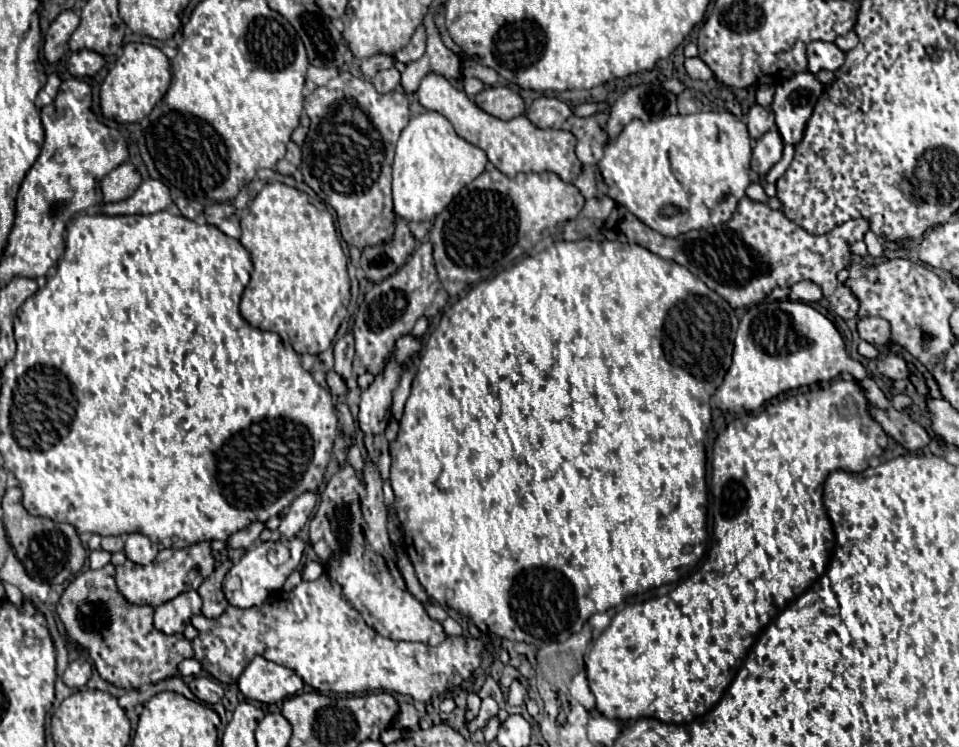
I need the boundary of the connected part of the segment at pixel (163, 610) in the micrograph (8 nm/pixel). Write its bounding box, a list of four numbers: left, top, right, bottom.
[154,590,202,634]

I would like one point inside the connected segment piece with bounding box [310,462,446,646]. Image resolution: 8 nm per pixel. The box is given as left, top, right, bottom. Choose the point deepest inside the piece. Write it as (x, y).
(367, 570)

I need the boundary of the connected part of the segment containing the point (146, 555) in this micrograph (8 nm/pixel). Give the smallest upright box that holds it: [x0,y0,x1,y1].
[126,534,158,564]

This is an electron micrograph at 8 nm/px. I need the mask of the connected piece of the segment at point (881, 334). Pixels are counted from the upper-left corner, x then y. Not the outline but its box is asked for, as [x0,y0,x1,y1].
[858,318,890,344]

